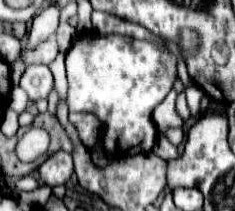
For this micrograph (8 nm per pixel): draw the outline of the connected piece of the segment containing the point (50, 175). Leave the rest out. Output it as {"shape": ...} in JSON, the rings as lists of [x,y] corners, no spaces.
{"shape":[[[58,151],[54,155],[50,155],[46,159],[44,165],[40,165],[38,169],[38,175],[40,175],[40,181],[48,187],[56,187],[56,185],[66,185],[70,181],[74,173],[74,167],[72,167],[72,155],[66,153],[66,151]]]}

